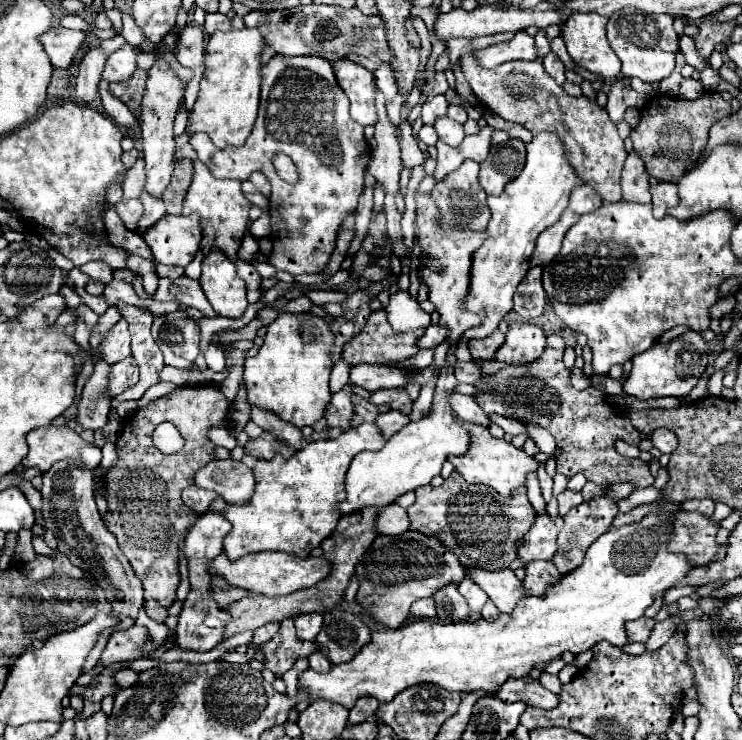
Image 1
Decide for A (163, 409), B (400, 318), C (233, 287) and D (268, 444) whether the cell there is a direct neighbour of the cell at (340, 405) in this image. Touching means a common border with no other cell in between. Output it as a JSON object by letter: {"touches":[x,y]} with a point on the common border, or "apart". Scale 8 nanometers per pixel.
{"A":"apart","B":"apart","C":"apart","D":"apart"}

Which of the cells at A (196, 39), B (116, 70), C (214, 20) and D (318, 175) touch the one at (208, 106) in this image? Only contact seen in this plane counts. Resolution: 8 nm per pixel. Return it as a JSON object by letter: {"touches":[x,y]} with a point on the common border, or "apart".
{"A":{"touches":[203,56]},"B":"apart","C":{"touches":[218,31]},"D":{"touches":[251,128]}}

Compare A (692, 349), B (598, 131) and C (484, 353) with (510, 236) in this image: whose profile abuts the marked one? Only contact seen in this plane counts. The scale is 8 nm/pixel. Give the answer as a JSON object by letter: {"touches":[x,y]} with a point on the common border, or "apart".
{"A":"apart","B":{"touches":[563,151]},"C":{"touches":[482,338]}}

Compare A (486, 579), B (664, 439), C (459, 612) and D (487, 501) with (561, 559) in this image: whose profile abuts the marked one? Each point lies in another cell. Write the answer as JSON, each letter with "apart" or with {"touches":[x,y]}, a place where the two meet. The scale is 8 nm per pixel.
{"A":"apart","B":"apart","C":"apart","D":"apart"}

